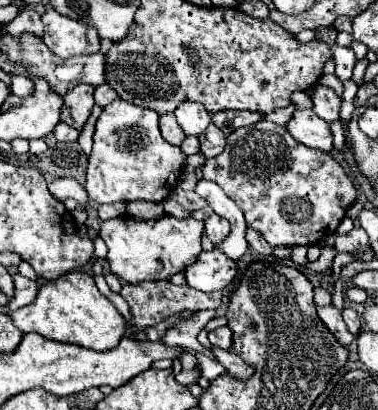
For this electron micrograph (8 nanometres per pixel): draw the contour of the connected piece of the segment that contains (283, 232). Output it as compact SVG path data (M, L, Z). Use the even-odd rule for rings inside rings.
M265 119L255 123L253 127L235 129L235 133L227 137L225 151L205 161L203 179L217 183L227 193L227 197L243 209L247 225L259 231L263 239L273 247L313 245L331 237L343 221L351 203L357 199L353 181L347 177L345 169L333 155L297 143L285 127L279 127Z

